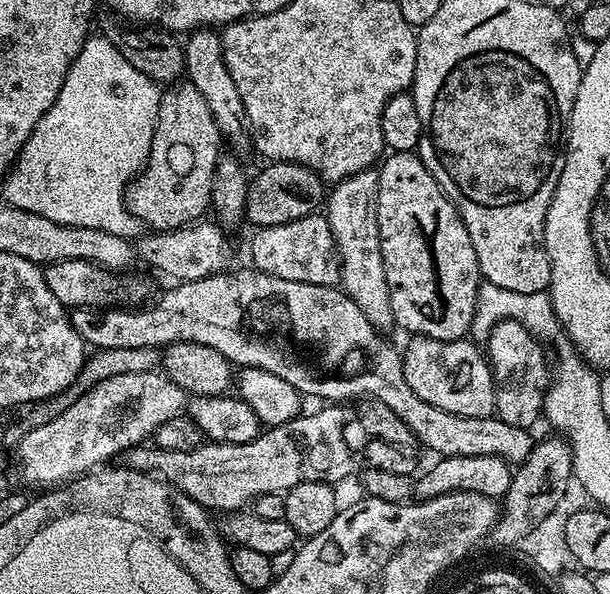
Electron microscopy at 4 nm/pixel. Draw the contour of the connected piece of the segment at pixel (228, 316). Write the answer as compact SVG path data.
M231 269L197 281L180 282L159 300L156 298L150 305L138 309L77 307L70 312L71 324L73 329L77 329L84 344L91 346L92 343L103 351L143 351L146 347L166 349L173 343L209 345L209 349L217 349L217 353L225 356L236 368L256 367L277 373L277 377L281 377L281 381L289 381L289 385L293 385L300 396L316 395L335 405L346 404L346 399L376 399L389 405L389 409L393 409L393 413L397 413L397 417L409 425L416 440L420 444L424 443L429 450L436 451L434 454L439 457L501 457L512 465L527 460L533 446L532 432L528 428L510 427L498 417L482 419L445 413L445 409L437 409L437 405L421 401L421 397L409 389L409 381L405 381L400 348L395 348L383 336L386 334L380 333L338 286L285 281L258 269L250 270Z

